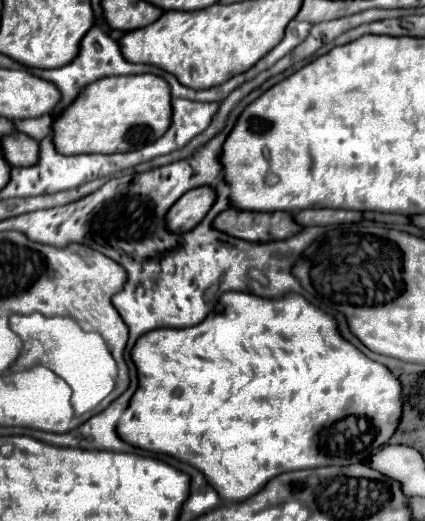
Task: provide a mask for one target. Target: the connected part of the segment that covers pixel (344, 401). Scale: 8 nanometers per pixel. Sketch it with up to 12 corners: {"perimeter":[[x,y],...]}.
{"perimeter":[[300,294],[130,356],[118,436],[246,500],[364,462],[402,386]]}

